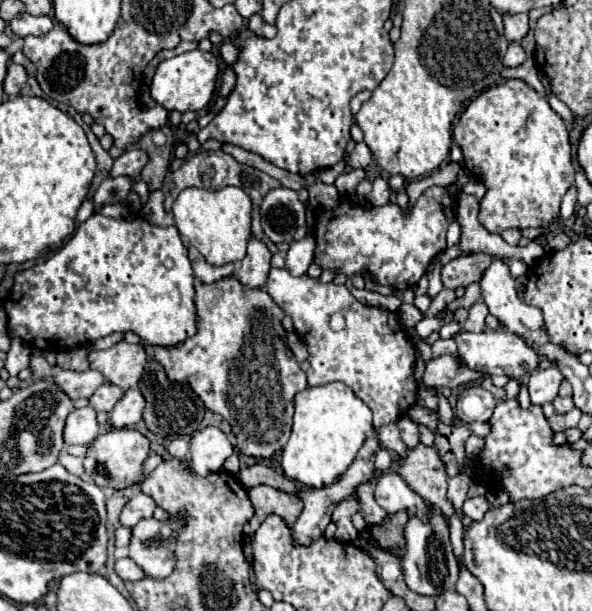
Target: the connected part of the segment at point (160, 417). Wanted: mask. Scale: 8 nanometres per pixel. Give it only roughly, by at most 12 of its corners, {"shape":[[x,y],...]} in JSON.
{"shape":[[151,357],[139,381],[143,419],[167,439],[191,437],[205,405]]}

